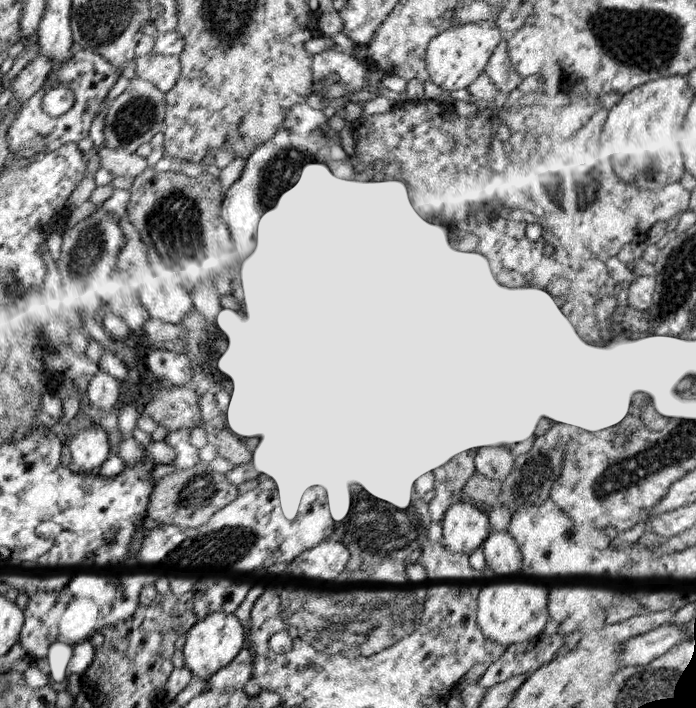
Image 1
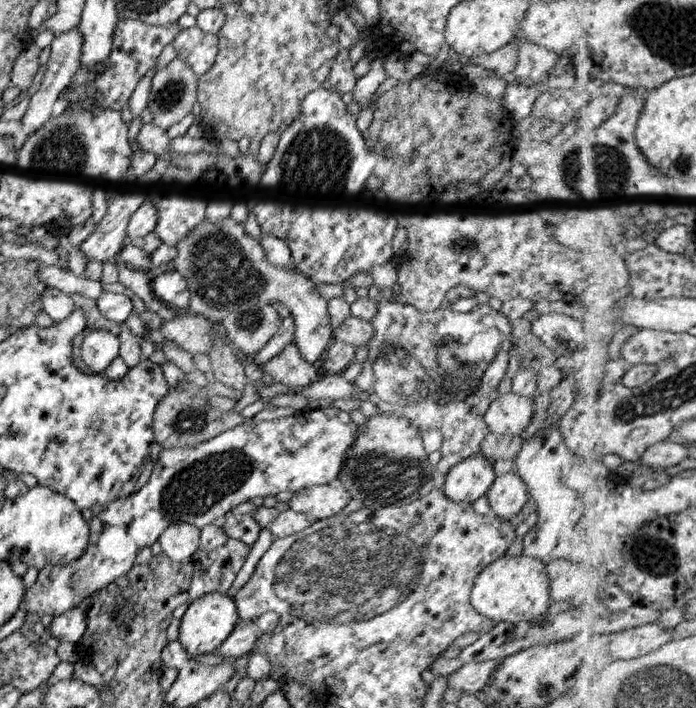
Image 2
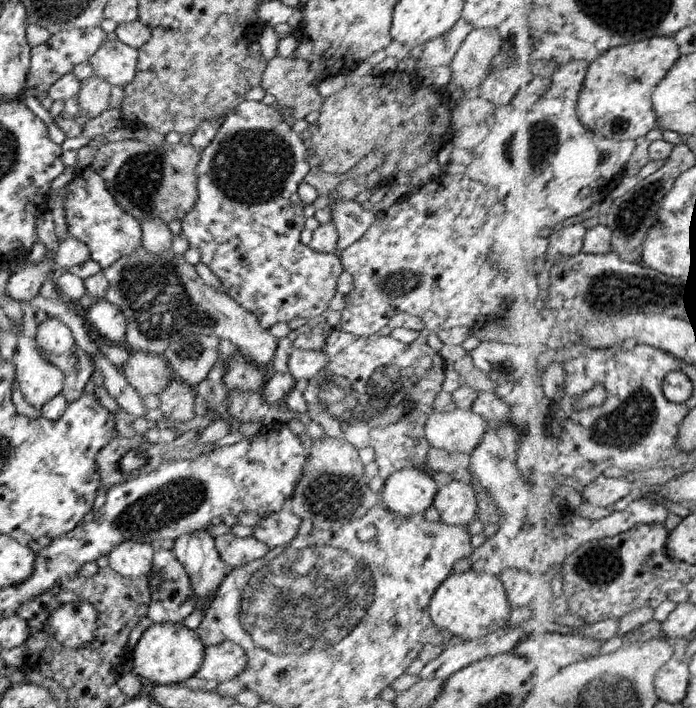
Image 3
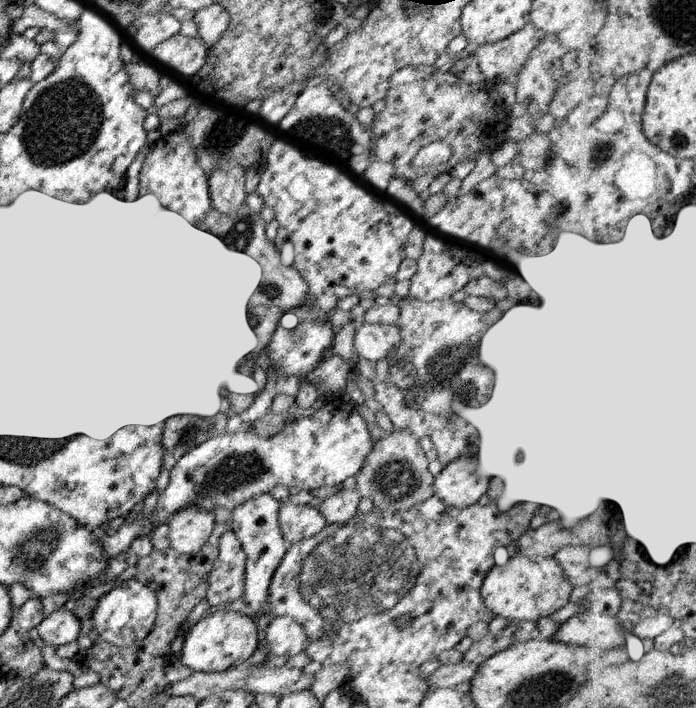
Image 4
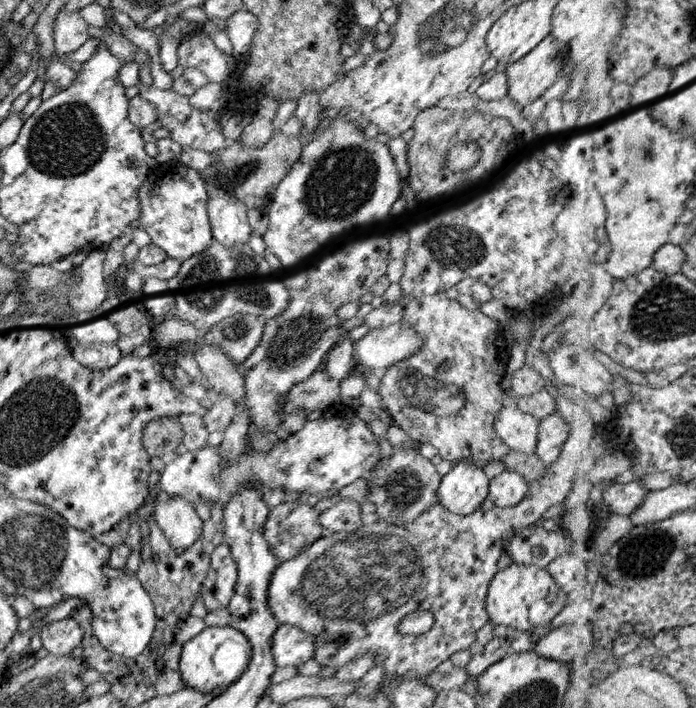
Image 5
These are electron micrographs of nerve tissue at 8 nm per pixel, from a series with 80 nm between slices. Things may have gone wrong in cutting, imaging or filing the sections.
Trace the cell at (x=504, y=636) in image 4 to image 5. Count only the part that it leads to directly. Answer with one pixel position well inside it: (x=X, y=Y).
(x=504, y=641)

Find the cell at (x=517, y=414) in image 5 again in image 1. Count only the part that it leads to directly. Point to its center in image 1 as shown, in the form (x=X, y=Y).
(x=493, y=461)

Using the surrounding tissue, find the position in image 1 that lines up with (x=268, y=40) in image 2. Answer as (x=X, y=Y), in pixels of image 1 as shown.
(x=233, y=51)

